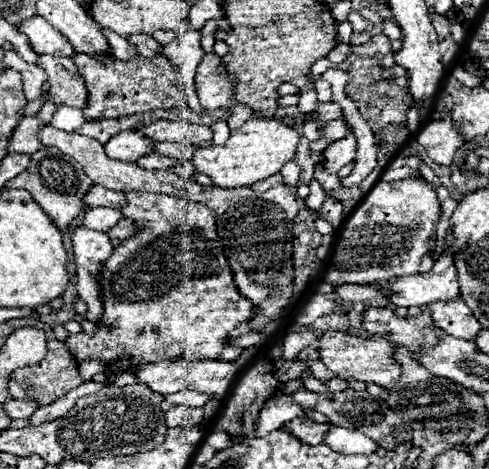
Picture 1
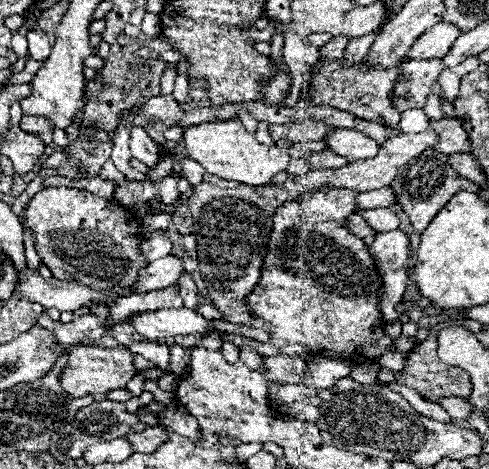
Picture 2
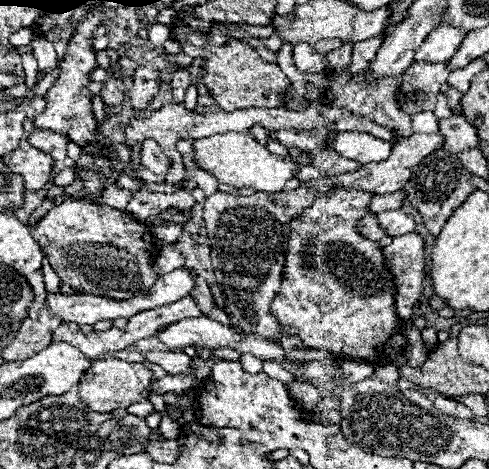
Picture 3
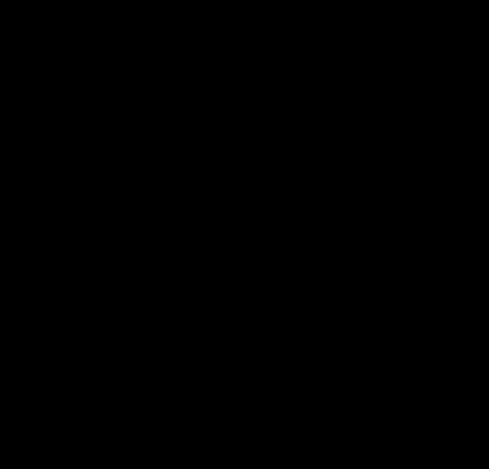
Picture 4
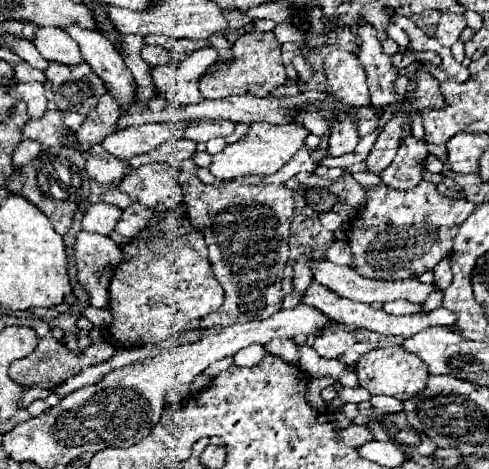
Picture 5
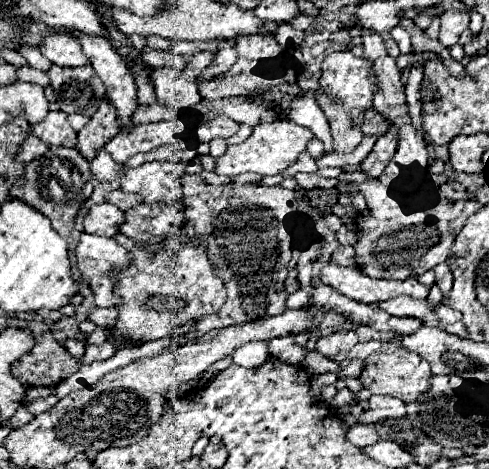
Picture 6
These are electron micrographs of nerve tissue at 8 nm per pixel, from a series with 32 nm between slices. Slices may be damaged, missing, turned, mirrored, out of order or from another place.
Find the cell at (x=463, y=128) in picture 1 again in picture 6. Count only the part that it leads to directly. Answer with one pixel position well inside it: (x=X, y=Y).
(x=486, y=100)

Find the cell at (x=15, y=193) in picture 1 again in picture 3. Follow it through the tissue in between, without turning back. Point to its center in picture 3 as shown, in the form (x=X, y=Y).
(x=484, y=254)

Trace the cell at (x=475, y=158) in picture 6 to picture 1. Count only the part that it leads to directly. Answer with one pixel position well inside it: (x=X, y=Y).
(x=439, y=139)

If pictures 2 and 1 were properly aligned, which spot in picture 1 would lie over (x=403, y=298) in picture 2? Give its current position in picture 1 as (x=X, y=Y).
(x=82, y=299)

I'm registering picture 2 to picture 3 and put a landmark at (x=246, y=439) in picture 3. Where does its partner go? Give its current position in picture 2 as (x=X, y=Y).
(x=221, y=431)

